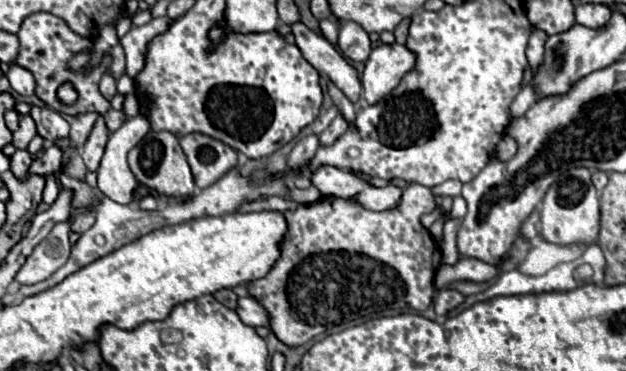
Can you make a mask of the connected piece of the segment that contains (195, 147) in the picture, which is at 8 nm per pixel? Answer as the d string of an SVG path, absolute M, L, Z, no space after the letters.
M187 134L181 138L181 148L191 166L195 184L199 188L211 186L239 164L239 154L231 146L207 134Z

